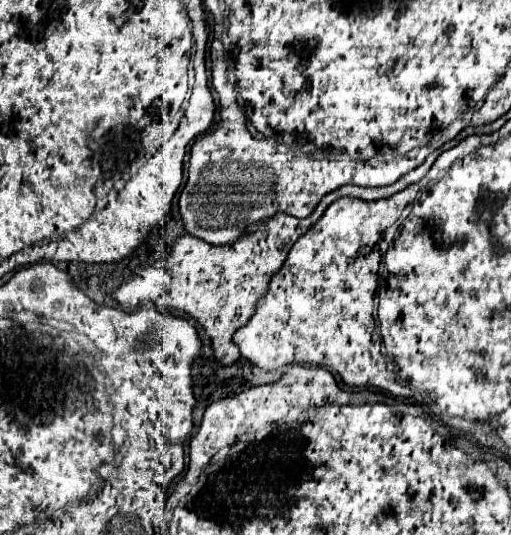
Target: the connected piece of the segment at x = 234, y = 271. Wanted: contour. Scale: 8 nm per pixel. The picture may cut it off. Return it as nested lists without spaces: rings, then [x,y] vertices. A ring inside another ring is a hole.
[[[457,135],[453,141],[435,149],[417,169],[413,169],[411,173],[407,173],[393,185],[385,185],[385,187],[343,185],[337,191],[327,193],[309,217],[297,219],[297,217],[281,213],[281,217],[273,217],[273,221],[265,221],[265,225],[257,225],[253,233],[241,237],[241,241],[235,241],[231,245],[211,245],[191,235],[179,237],[179,241],[175,243],[175,247],[167,257],[161,257],[153,264],[143,267],[124,281],[123,285],[115,291],[115,299],[119,301],[120,309],[126,313],[135,311],[141,305],[141,301],[147,299],[150,299],[161,313],[171,309],[179,309],[178,311],[187,313],[197,323],[201,323],[207,335],[211,337],[215,361],[227,361],[227,365],[231,365],[241,357],[237,345],[233,343],[235,331],[253,317],[257,303],[267,295],[269,281],[277,273],[277,269],[281,269],[281,263],[285,261],[285,255],[289,253],[295,239],[305,235],[309,227],[319,221],[321,213],[325,213],[325,209],[335,199],[349,195],[349,197],[361,197],[365,201],[371,201],[371,199],[383,199],[397,191],[403,191],[405,187],[425,177],[425,173],[431,169],[439,153],[443,153],[445,149],[451,149],[461,139],[463,135]]]

